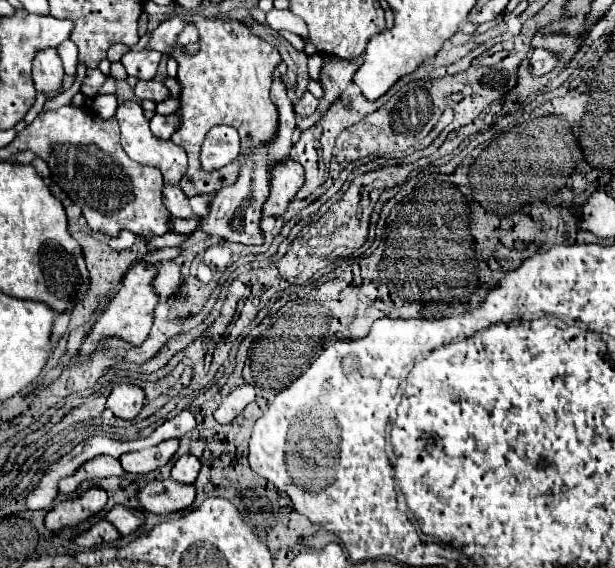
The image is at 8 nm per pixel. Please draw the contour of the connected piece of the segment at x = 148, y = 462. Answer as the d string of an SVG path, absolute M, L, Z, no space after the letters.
M168 439L156 447L150 447L150 449L144 449L144 451L134 451L134 453L124 453L120 457L120 463L124 467L124 471L128 473L134 473L134 475L140 475L140 473L150 473L150 471L156 471L158 467L166 465L172 455L176 453L178 449L178 441L174 439Z

